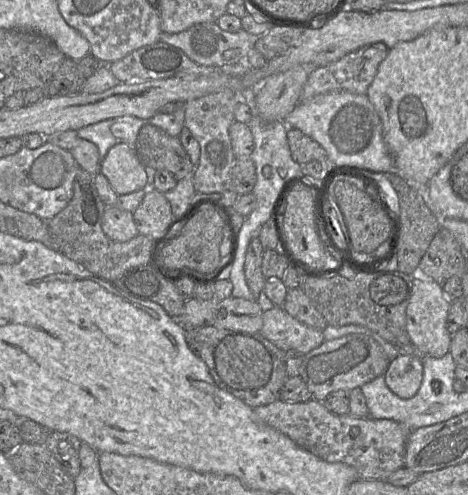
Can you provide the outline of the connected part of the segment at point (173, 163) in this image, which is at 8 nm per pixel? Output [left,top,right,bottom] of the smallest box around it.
[134,124,195,180]

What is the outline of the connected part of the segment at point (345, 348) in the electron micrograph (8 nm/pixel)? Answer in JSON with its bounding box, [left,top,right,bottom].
[299,333,389,402]

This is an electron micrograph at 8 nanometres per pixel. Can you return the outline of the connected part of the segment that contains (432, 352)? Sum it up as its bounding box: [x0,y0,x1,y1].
[406,267,452,358]

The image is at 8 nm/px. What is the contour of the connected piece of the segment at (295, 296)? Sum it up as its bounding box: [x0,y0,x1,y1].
[282,288,327,330]

